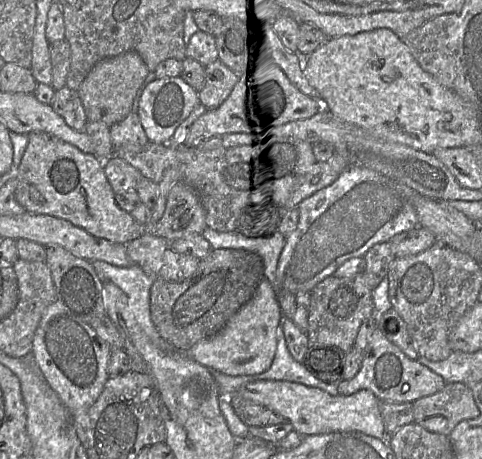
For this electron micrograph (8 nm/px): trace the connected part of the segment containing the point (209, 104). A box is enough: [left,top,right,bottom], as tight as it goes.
[198,58,238,110]

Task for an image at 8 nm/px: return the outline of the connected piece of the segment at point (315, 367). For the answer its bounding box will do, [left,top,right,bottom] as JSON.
[303,344,345,384]

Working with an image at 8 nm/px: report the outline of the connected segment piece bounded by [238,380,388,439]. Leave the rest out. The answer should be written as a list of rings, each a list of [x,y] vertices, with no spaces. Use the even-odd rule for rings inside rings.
[[[260,380],[245,384],[238,393],[247,400],[279,413],[302,436],[358,431],[379,439],[388,437],[379,410],[381,402],[369,390],[360,390],[349,396],[331,396],[323,390],[299,383]]]

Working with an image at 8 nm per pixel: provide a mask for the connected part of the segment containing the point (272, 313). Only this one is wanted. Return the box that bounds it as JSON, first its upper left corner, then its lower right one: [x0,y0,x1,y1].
[188,282,280,376]

